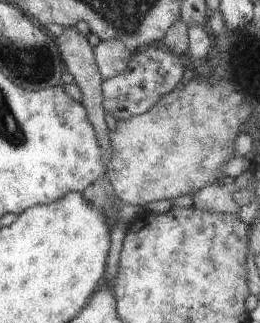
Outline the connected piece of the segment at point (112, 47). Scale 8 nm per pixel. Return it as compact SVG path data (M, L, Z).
M100 40L100 43L93 47L93 54L100 75L107 80L124 73L132 53L120 40Z

